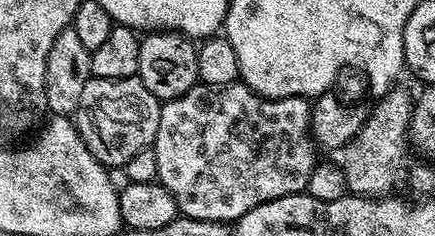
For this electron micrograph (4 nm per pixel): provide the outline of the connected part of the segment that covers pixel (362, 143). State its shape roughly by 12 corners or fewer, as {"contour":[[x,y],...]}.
{"contour":[[377,97],[341,149],[355,196],[395,191],[415,97]]}

